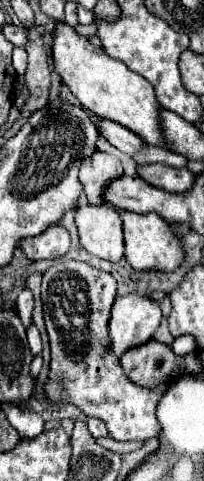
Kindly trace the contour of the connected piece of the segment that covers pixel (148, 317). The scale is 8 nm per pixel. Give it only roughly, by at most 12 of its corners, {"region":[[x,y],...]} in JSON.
{"region":[[140,294],[118,296],[110,318],[114,352],[148,342],[162,312]]}

